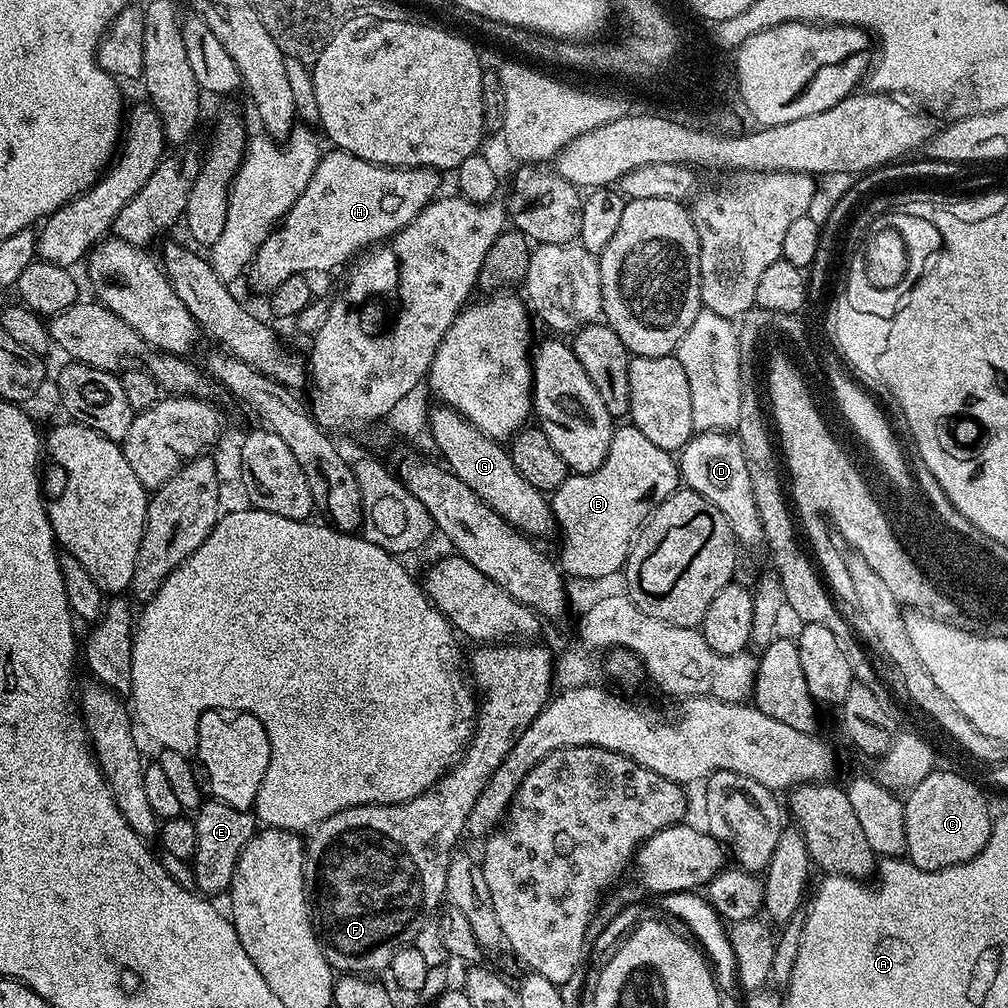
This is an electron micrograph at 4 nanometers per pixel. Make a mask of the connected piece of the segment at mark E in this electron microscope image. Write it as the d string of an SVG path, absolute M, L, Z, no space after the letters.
M215 798L205 799L200 807L195 809L194 819L198 830L198 850L194 850L190 861L190 876L193 881L196 879L197 885L195 884L195 887L205 897L216 898L219 892L227 893L231 889L236 863L246 846L246 842L250 842L256 835L258 821L251 811L234 810L234 806L226 806L221 800Z

